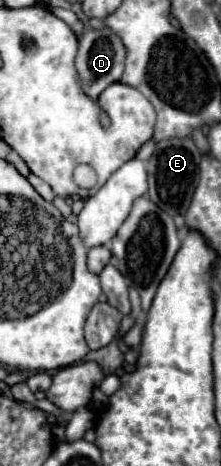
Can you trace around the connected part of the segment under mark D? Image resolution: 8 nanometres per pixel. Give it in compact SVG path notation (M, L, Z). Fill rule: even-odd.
M109 28L85 30L85 34L79 40L79 52L75 56L75 68L77 68L77 74L79 74L79 84L81 84L83 94L97 100L99 94L107 86L121 80L123 62L125 62L125 46L123 46L123 42L119 40L117 34L113 34Z

